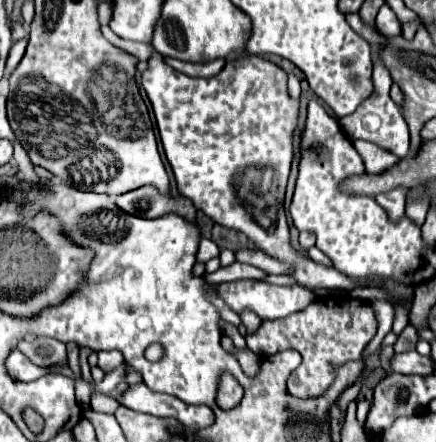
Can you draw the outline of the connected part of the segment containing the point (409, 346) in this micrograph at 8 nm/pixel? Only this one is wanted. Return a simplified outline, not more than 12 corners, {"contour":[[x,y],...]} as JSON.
{"contour":[[408,323],[400,333],[396,353],[412,351],[418,341],[416,329]]}

